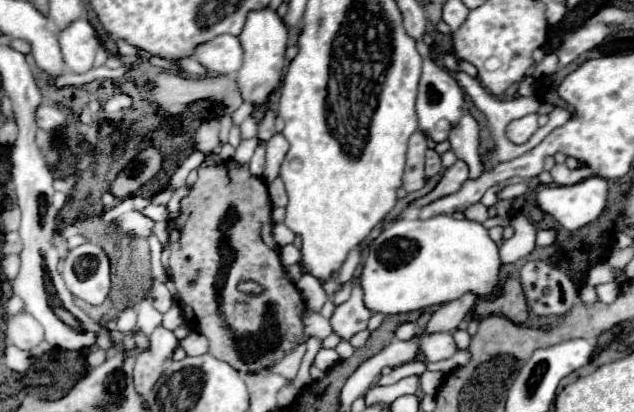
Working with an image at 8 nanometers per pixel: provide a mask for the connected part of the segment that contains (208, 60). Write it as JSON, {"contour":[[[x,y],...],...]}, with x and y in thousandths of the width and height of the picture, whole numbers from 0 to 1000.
{"contour":[[[364,83],[342,87],[308,117],[308,141],[330,165],[333,180],[371,180],[383,155],[383,112]]]}

